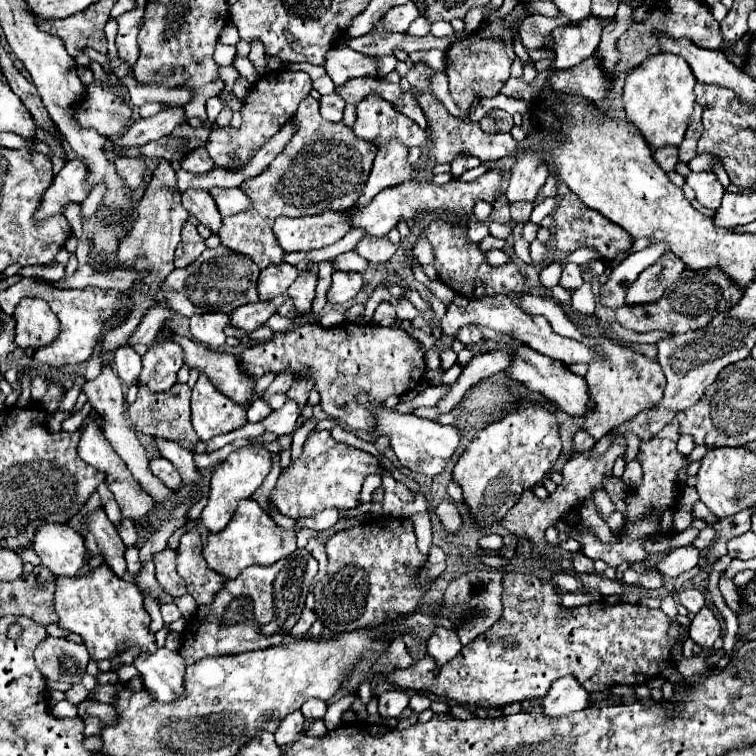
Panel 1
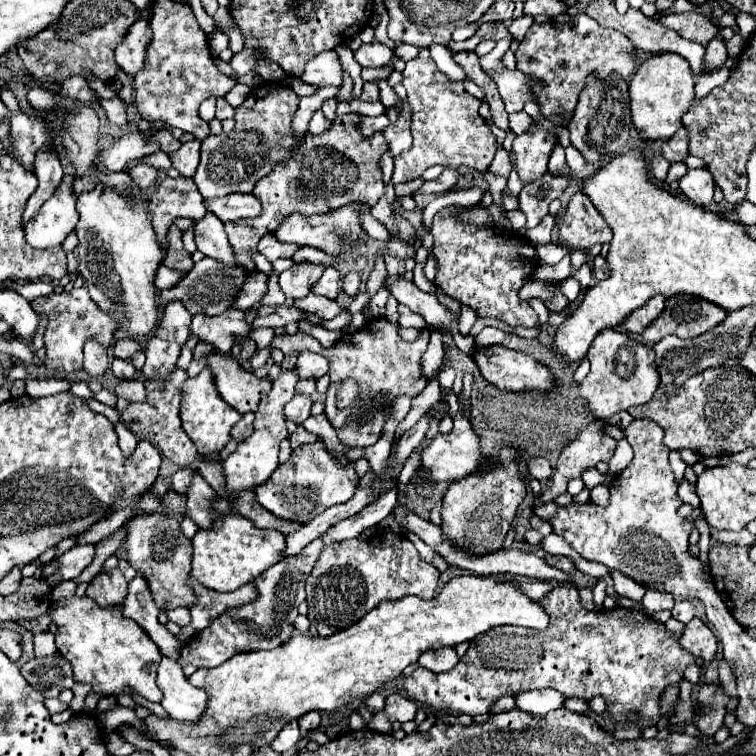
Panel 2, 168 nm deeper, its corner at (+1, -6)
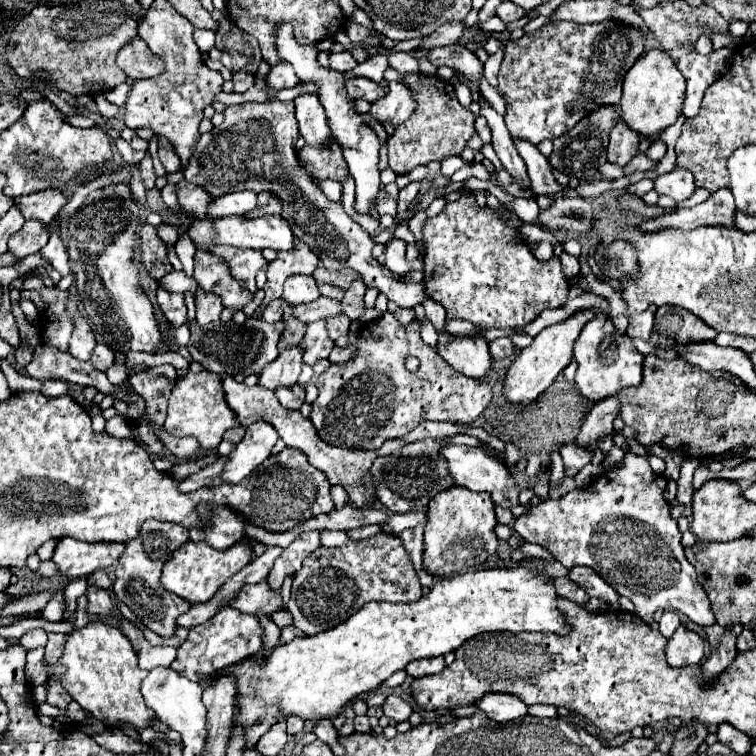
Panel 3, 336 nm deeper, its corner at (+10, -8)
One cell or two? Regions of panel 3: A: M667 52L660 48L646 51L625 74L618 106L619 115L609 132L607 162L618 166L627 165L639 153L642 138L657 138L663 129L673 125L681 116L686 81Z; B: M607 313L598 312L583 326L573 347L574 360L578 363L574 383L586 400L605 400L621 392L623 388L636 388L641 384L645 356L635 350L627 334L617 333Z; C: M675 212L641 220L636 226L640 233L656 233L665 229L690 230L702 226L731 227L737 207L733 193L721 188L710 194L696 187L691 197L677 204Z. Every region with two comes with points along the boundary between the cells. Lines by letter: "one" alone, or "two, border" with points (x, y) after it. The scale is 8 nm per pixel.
A: two, border (618, 115), (630, 127), (642, 137)
B: one
C: two, border (712, 194), (704, 201), (689, 208), (682, 206), (677, 208)

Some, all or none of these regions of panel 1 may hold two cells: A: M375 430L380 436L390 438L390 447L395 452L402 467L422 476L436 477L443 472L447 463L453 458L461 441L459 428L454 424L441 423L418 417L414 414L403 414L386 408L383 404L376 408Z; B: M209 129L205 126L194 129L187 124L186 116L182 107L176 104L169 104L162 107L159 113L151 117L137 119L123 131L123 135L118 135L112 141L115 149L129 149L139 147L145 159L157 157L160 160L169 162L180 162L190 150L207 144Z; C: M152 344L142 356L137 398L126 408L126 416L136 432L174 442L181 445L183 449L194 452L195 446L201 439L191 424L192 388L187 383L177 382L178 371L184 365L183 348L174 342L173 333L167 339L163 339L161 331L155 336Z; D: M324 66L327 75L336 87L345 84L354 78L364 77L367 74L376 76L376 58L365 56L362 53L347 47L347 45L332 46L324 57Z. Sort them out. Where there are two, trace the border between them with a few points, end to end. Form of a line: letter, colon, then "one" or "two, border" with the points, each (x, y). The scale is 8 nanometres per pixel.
A: one
B: two, border (185, 122), (178, 124), (168, 134), (150, 143), (145, 143), (140, 148)
C: two, border (176, 382), (167, 390), (161, 392), (153, 392), (146, 385), (138, 384)
D: one

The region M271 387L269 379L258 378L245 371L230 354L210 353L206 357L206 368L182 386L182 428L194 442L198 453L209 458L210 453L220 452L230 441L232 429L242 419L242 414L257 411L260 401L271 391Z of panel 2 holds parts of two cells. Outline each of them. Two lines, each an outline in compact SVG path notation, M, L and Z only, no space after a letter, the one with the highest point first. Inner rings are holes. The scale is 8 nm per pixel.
M210 353L206 357L206 368L212 373L218 394L240 414L257 411L262 398L271 391L269 379L245 371L230 354Z
M204 368L197 377L188 379L182 386L180 419L182 419L183 431L186 431L188 437L192 439L198 453L209 458L210 453L218 453L228 444L232 429L242 419L242 414L222 399L214 384L211 371Z

